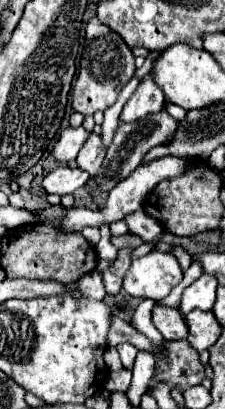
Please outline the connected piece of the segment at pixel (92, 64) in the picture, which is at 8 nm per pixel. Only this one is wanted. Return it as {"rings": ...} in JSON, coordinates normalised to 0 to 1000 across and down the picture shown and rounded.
{"rings":[[[409,42],[382,61],[382,100],[356,139],[347,188],[320,218],[320,262],[364,281],[409,281],[418,271],[462,271],[507,257],[542,213],[596,188],[596,134],[551,105],[551,95],[480,71],[480,61],[444,56],[436,42]]]}

